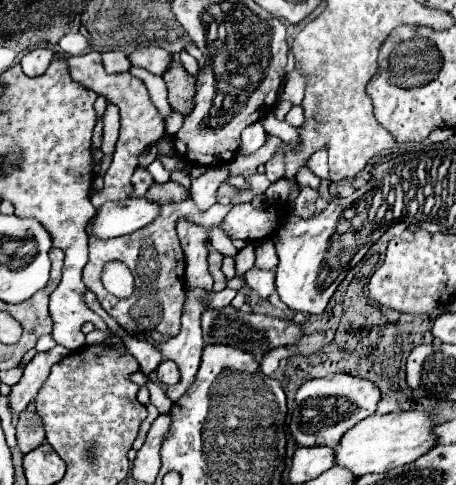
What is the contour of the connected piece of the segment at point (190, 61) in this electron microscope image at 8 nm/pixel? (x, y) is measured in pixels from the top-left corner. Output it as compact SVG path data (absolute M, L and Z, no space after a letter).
M186 51L180 53L180 60L185 70L192 76L196 77L196 74L198 73L197 60Z

